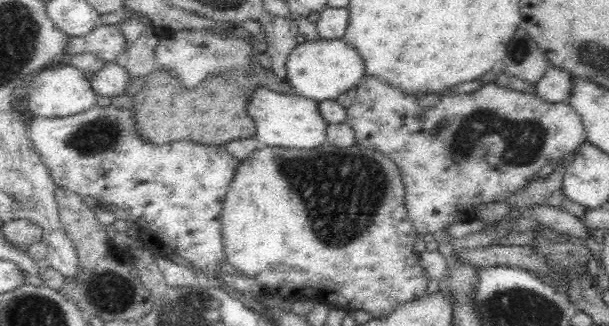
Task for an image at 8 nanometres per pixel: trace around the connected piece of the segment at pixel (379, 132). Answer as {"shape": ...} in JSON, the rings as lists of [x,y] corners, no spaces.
{"shape":[[[364,75],[361,79],[360,86],[357,87],[357,95],[351,106],[346,109],[346,117],[344,121],[354,130],[354,141],[363,148],[378,151],[385,157],[388,157],[393,163],[398,166],[400,178],[404,184],[405,191],[405,206],[408,212],[412,229],[418,233],[419,238],[426,233],[433,234],[436,231],[446,231],[448,227],[454,225],[458,221],[464,221],[464,215],[470,211],[475,213],[478,205],[503,202],[508,195],[525,188],[525,185],[532,179],[538,171],[546,166],[562,160],[568,153],[573,153],[575,149],[585,141],[586,132],[584,124],[580,119],[576,110],[567,102],[553,104],[541,100],[532,92],[519,92],[507,90],[503,85],[499,86],[495,81],[487,84],[482,84],[480,89],[470,93],[461,94],[406,94],[394,86],[374,76]]]}

